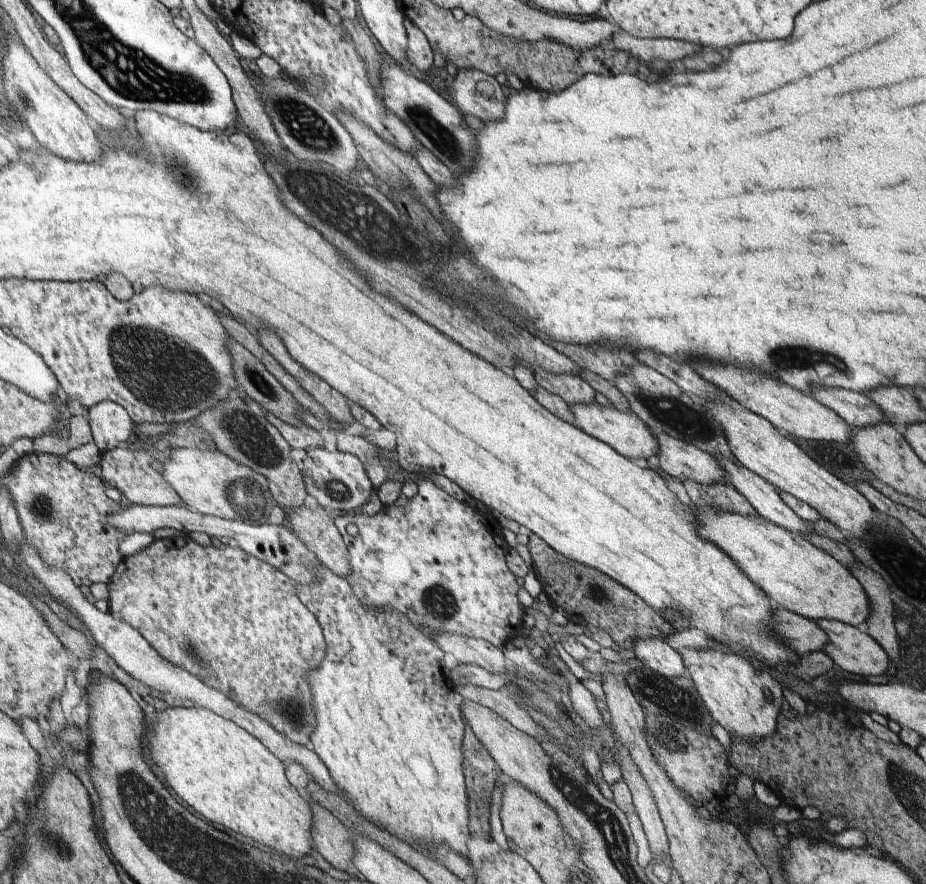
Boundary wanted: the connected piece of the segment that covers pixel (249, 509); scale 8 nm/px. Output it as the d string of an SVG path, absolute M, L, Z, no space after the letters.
M177 448L167 452L171 453L171 458L162 463L163 477L190 510L221 519L245 520L256 525L272 522L277 502L275 494L272 494L271 482L264 475L218 450Z

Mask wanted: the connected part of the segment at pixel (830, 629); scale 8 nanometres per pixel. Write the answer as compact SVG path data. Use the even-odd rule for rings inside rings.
M822 619L814 622L828 635L828 642L823 646L823 651L833 660L836 668L846 670L850 674L860 674L862 677L880 676L890 670L892 660L865 628L853 627L836 619Z

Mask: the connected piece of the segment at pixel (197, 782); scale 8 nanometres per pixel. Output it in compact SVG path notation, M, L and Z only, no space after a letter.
M168 707L158 714L158 723L150 728L149 753L168 786L176 790L192 810L204 814L212 824L220 824L234 834L242 834L258 844L283 852L286 857L310 854L313 844L313 810L310 798L296 789L286 777L286 764L252 733L232 719L204 707Z

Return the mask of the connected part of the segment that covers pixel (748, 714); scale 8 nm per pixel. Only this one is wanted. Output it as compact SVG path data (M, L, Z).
M684 650L684 668L694 683L713 720L723 726L728 734L734 733L744 740L764 739L776 732L782 708L782 686L766 670L756 668L742 653L709 650Z

